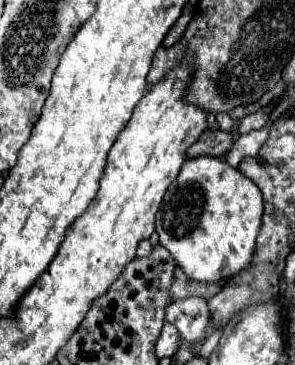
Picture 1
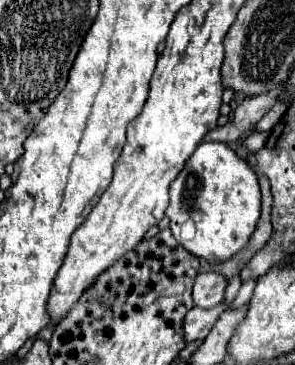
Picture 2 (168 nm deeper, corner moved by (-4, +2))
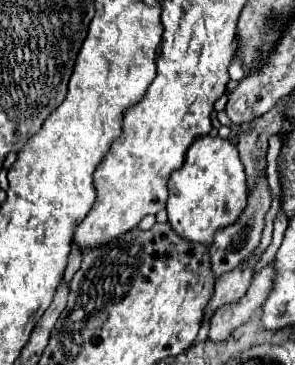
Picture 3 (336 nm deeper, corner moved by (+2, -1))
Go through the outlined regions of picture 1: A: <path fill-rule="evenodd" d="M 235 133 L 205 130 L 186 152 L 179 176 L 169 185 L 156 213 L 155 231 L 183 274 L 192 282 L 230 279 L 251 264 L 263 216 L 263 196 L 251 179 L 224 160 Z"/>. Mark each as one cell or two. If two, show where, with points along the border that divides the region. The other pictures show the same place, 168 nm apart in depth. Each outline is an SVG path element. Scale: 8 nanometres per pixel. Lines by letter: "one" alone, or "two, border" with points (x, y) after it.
A: two, border (222, 157), (198, 154), (186, 158)

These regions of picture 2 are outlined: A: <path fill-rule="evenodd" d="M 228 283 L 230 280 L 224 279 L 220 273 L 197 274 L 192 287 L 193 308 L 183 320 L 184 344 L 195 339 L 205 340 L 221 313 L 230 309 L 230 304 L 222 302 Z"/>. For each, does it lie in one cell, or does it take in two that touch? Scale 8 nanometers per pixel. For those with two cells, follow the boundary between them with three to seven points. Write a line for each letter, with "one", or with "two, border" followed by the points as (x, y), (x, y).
A: two, border (222, 302), (211, 308), (193, 307)

